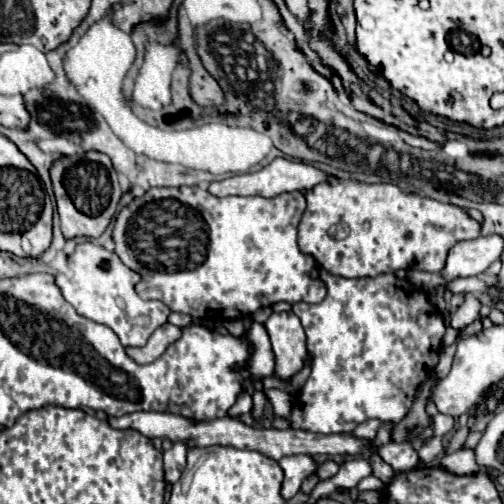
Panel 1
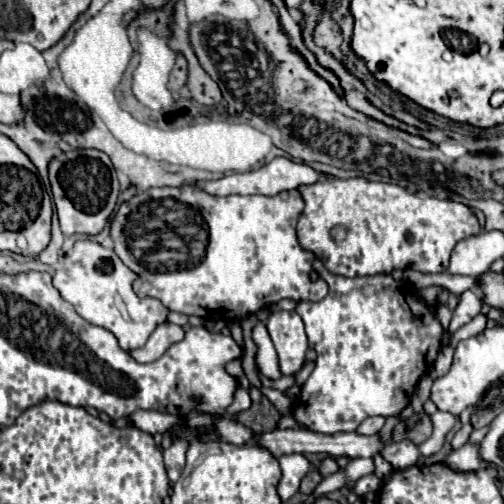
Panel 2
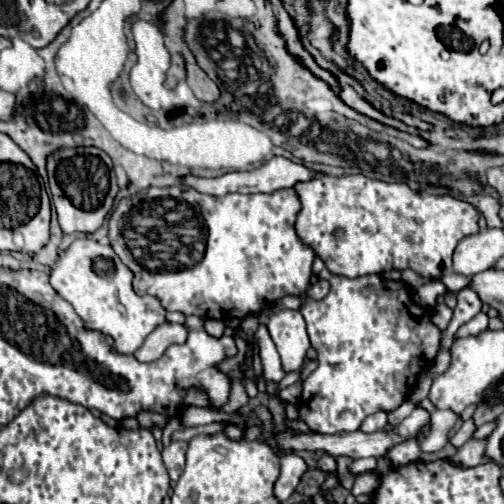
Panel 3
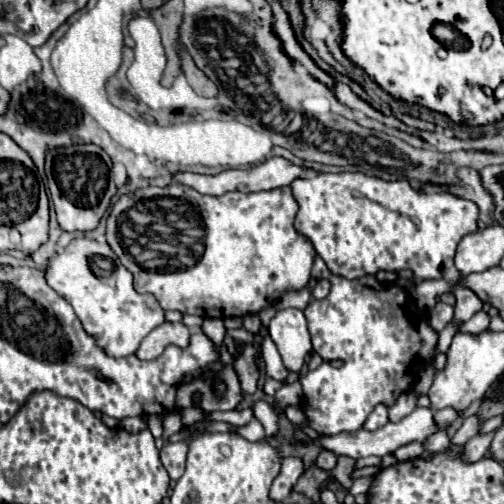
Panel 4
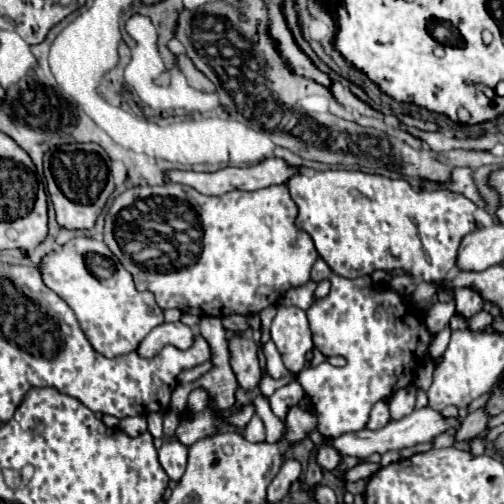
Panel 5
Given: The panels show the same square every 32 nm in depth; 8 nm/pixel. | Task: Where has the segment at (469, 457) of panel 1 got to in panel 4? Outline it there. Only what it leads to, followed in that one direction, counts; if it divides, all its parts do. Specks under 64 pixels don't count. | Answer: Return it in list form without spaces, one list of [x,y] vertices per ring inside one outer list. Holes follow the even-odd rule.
[[[496,430],[485,435],[476,435],[470,438],[470,440],[464,444],[464,450],[462,450],[464,460],[470,462],[470,464],[482,460],[482,458],[486,456],[486,452],[488,452],[489,443],[494,437],[494,432],[496,432]]]

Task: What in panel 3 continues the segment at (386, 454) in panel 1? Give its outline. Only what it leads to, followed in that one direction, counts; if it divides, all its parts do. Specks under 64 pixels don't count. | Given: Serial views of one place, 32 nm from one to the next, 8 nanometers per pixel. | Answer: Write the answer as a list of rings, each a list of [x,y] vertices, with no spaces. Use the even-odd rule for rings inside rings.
[[[406,440],[406,442],[400,442],[396,446],[392,446],[388,452],[386,452],[386,460],[392,462],[392,466],[400,466],[400,464],[412,464],[412,460],[420,460],[420,446],[416,440]]]

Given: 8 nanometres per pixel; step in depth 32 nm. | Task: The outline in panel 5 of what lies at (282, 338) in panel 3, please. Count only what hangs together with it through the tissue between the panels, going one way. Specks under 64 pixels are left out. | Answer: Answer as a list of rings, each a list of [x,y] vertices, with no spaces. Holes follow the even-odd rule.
[[[278,308],[270,326],[272,340],[284,360],[284,366],[298,374],[306,366],[306,356],[314,348],[306,312],[300,308]]]

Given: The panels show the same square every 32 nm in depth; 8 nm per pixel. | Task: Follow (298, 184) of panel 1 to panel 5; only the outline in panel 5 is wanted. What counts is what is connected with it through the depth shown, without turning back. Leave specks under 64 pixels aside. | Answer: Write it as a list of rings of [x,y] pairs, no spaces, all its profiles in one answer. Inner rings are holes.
[[[268,158],[268,160],[264,160],[260,164],[254,164],[254,166],[248,166],[248,168],[222,168],[222,170],[212,172],[212,174],[172,170],[172,172],[168,172],[168,178],[170,178],[170,182],[192,186],[200,194],[222,196],[222,194],[226,194],[230,190],[260,190],[260,188],[268,188],[268,186],[276,186],[276,184],[286,184],[292,176],[296,176],[296,172],[300,172],[300,170],[296,166],[290,166],[286,160]]]

